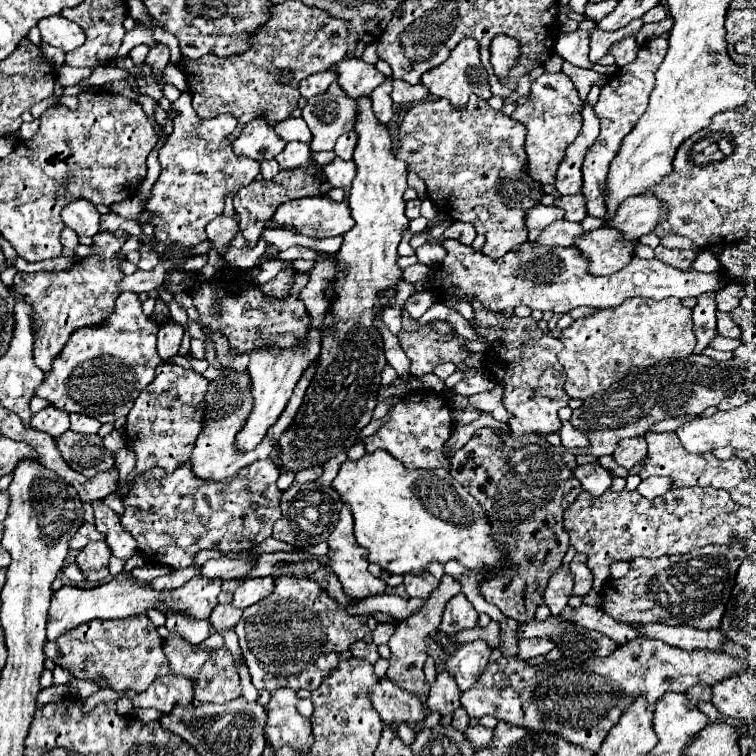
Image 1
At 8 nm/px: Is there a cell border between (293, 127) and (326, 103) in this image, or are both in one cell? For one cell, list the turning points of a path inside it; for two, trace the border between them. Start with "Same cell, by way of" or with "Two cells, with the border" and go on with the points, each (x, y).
Two cells, with the border (302, 117), (303, 120), (305, 120), (305, 122), (307, 123), (307, 126), (309, 127), (309, 130), (312, 134), (312, 140), (309, 143)

